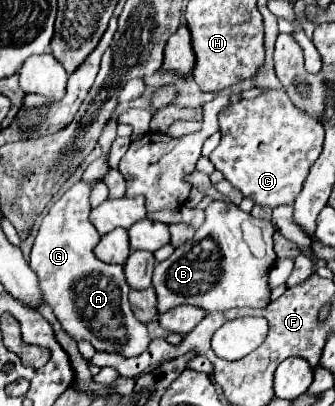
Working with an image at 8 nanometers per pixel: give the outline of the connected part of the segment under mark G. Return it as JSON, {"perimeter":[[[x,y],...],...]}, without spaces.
{"perimeter":[[[75,183],[69,191],[63,193],[63,197],[59,201],[53,203],[49,213],[41,221],[39,233],[37,233],[33,249],[31,249],[29,265],[37,273],[39,291],[43,295],[45,303],[53,309],[55,317],[59,319],[63,329],[73,339],[77,339],[77,341],[79,339],[89,339],[97,351],[119,351],[125,357],[135,357],[135,355],[141,355],[147,349],[149,335],[147,335],[145,323],[137,321],[133,311],[131,311],[131,319],[123,319],[123,327],[125,327],[125,339],[123,341],[97,337],[93,333],[93,329],[85,325],[83,315],[77,313],[77,305],[75,305],[77,291],[75,291],[75,285],[79,281],[87,279],[89,275],[107,275],[109,279],[121,279],[121,309],[125,311],[127,305],[129,305],[129,299],[127,299],[129,285],[127,285],[125,275],[123,275],[123,265],[103,263],[93,253],[95,245],[101,241],[101,235],[97,233],[97,229],[89,221],[89,213],[91,213],[89,193],[91,193],[91,187],[93,185],[87,185],[87,183]]]}

